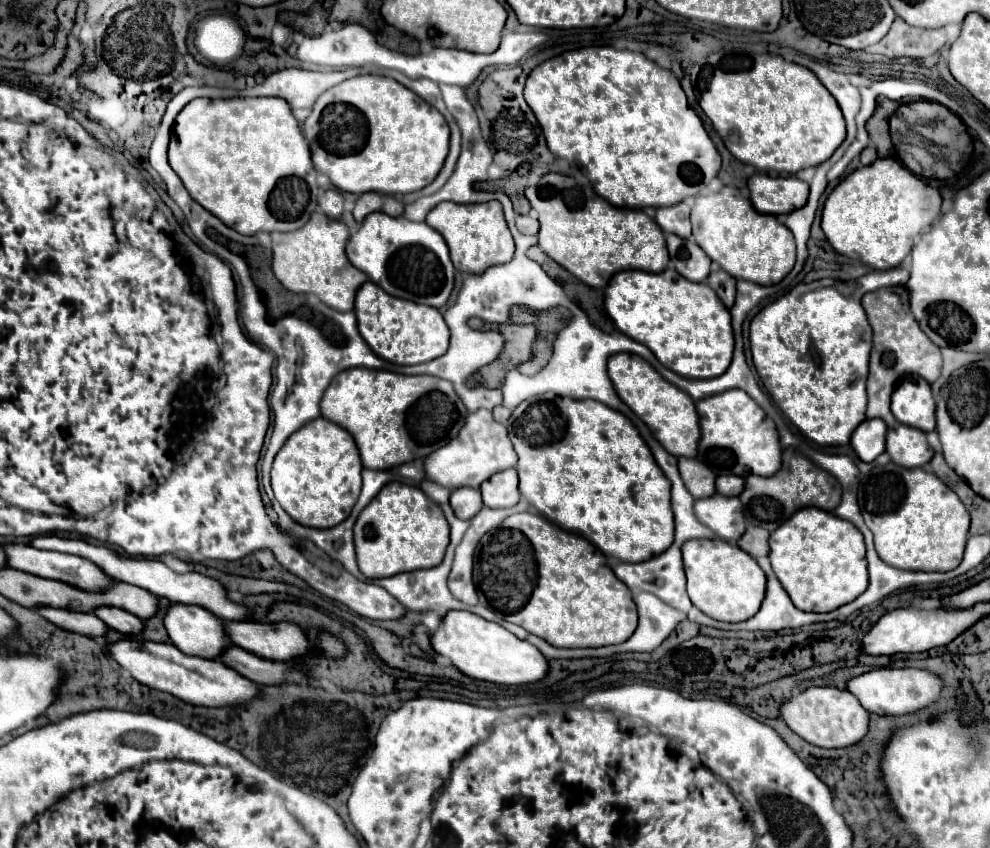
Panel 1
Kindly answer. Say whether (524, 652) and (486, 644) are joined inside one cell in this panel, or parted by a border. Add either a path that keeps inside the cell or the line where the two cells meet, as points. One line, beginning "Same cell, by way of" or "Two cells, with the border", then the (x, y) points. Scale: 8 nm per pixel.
Same cell, by way of (505, 653)

